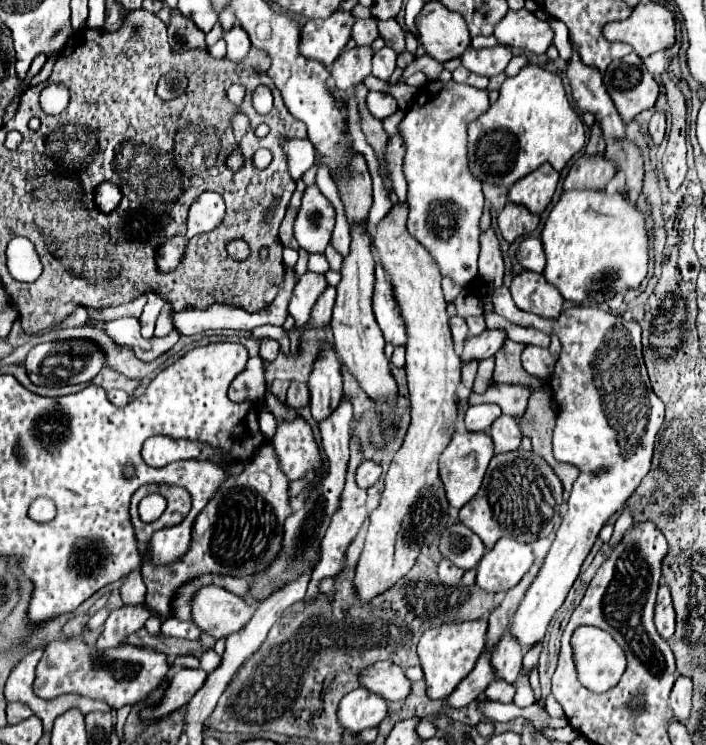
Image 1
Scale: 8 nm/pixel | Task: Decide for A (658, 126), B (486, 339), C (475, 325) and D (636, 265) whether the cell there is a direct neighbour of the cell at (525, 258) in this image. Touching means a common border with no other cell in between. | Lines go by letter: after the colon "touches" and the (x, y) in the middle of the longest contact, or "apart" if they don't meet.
A: apart
B: apart
C: apart
D: touches (544, 254)

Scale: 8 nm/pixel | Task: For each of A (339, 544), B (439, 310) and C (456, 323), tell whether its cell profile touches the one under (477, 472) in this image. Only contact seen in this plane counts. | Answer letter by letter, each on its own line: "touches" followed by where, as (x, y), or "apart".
A: apart
B: touches (438, 471)
C: apart

